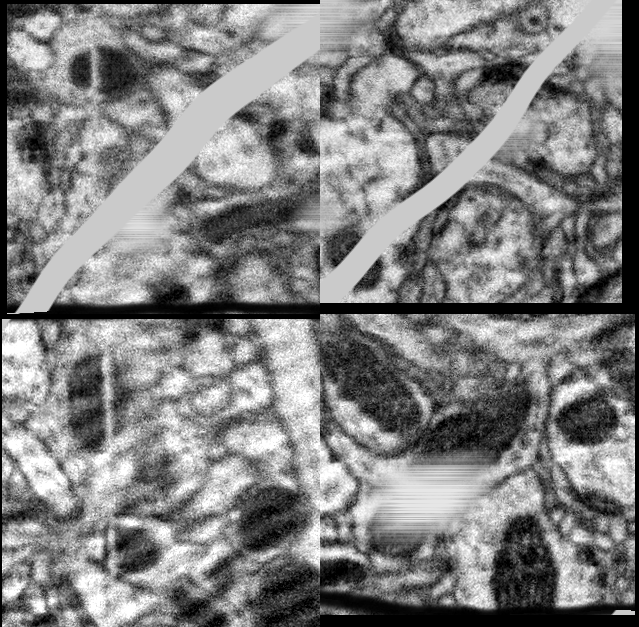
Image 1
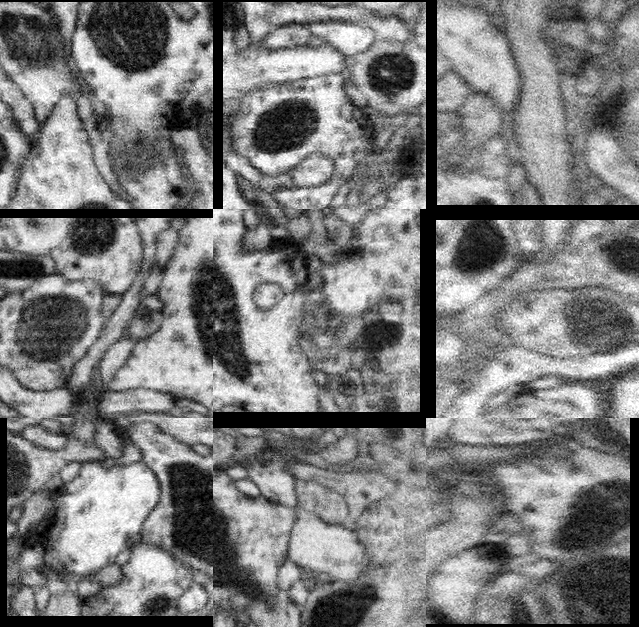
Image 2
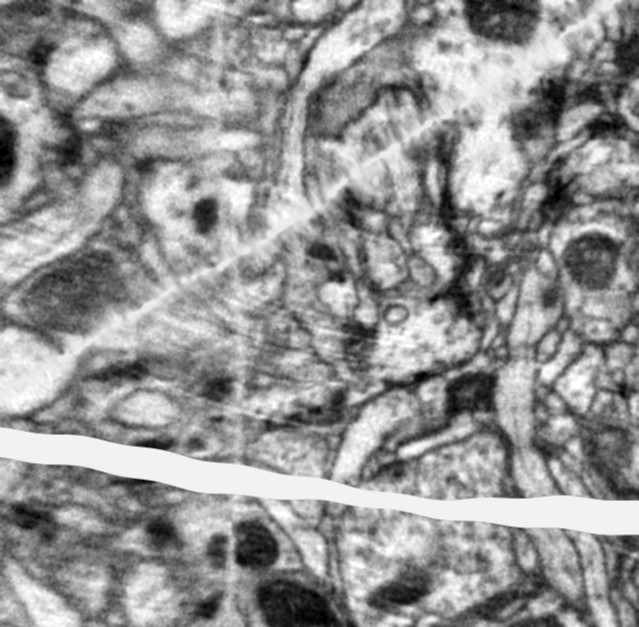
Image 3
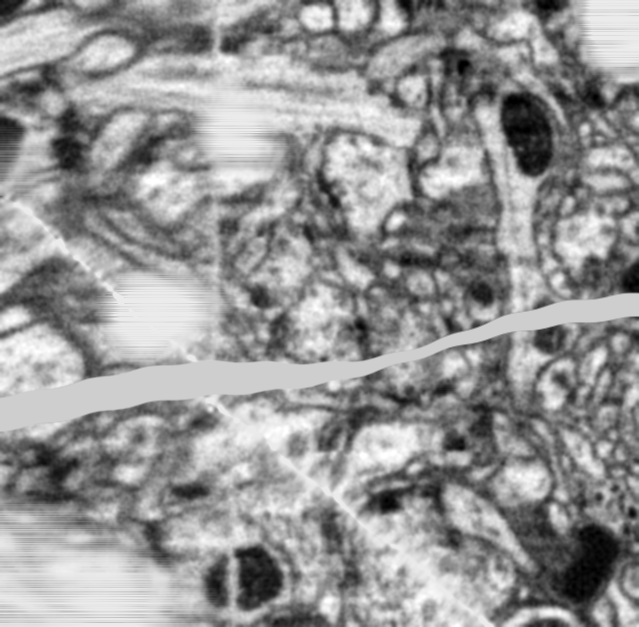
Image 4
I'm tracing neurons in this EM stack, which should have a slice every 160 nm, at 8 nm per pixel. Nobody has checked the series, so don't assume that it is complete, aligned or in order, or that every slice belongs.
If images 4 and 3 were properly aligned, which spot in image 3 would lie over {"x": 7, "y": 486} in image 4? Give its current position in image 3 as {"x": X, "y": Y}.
{"x": 0, "y": 477}

